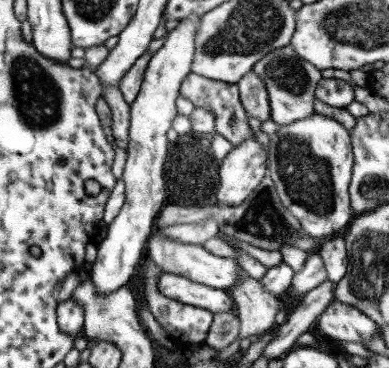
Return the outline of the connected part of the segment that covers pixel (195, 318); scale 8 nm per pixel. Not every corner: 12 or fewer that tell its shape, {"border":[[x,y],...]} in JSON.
{"border":[[146,254],[144,298],[182,351],[205,341],[213,314],[162,296],[162,272]]}

